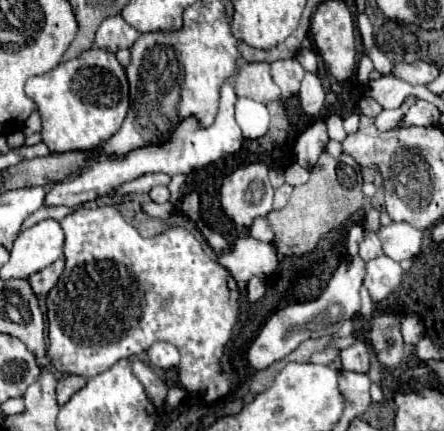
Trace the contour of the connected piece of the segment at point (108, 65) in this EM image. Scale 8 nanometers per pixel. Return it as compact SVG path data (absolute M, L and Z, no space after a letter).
M90 48L78 58L68 60L44 76L26 82L26 94L38 106L42 116L42 142L50 152L90 150L106 142L126 118L128 78L116 54L100 48Z

